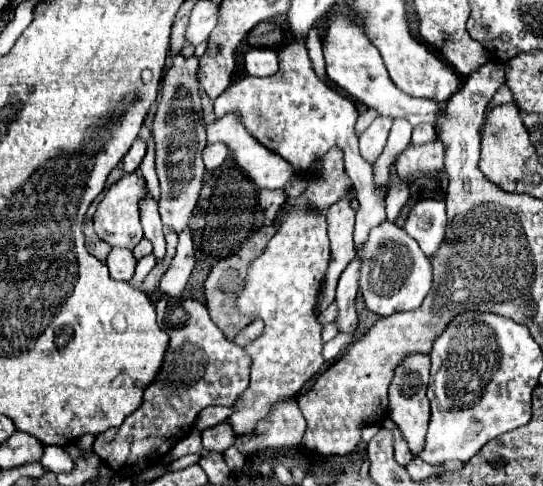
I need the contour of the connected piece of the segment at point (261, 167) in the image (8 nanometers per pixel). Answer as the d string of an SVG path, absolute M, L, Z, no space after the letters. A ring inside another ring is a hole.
M233 112L225 114L221 118L215 118L213 122L205 122L205 132L207 132L207 144L225 142L229 146L229 152L235 156L235 160L241 166L241 170L259 188L283 188L295 176L295 170L291 168L291 164L287 164L287 160L283 160L277 152L271 152L269 148L263 148L263 144L255 142L255 138L251 138L251 134L245 130L245 126L239 120L239 116L233 114Z

